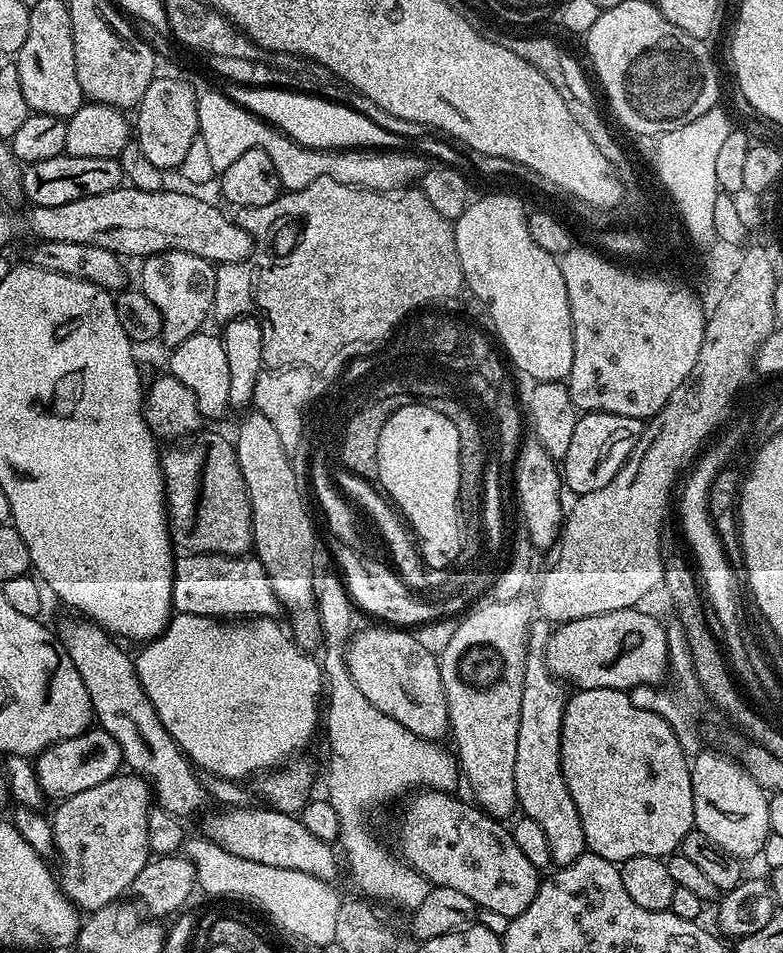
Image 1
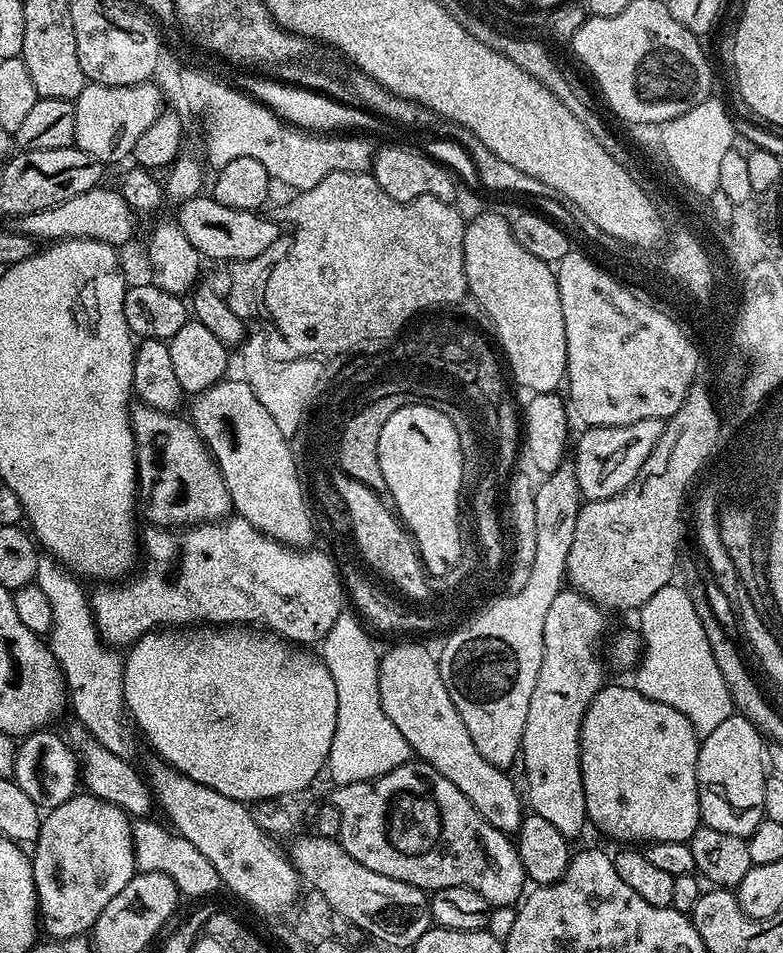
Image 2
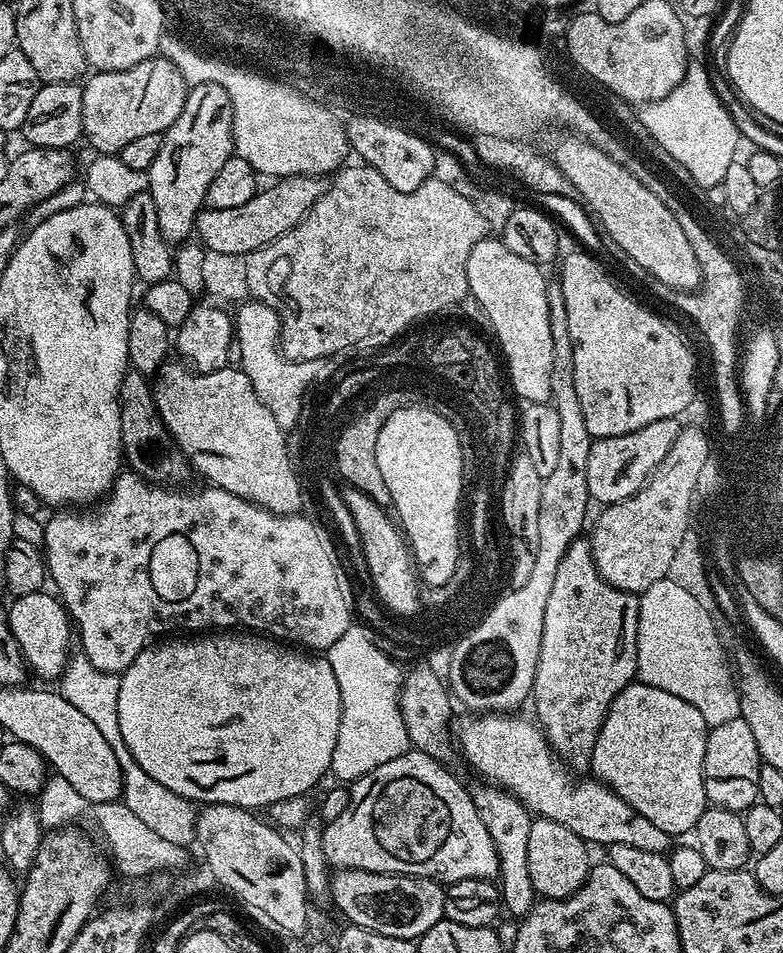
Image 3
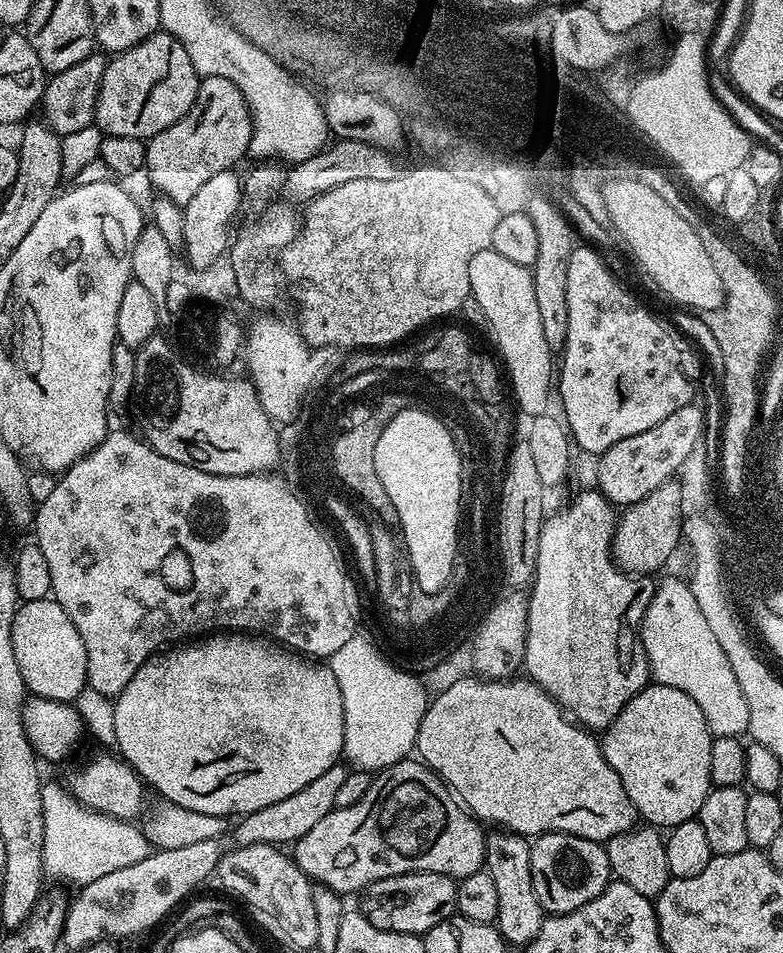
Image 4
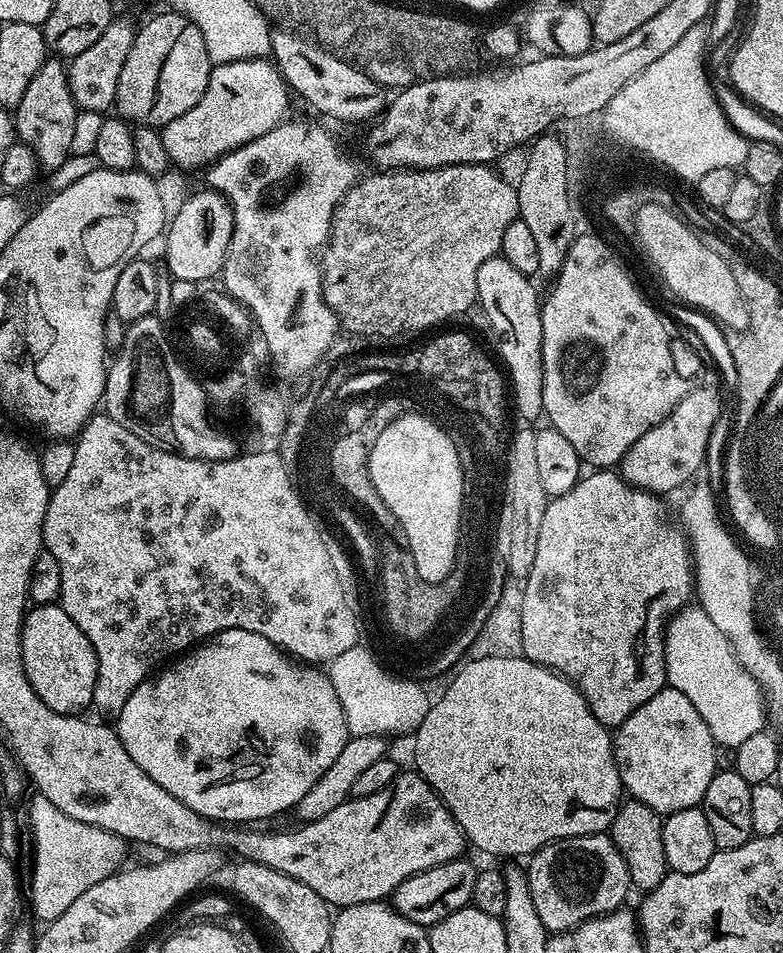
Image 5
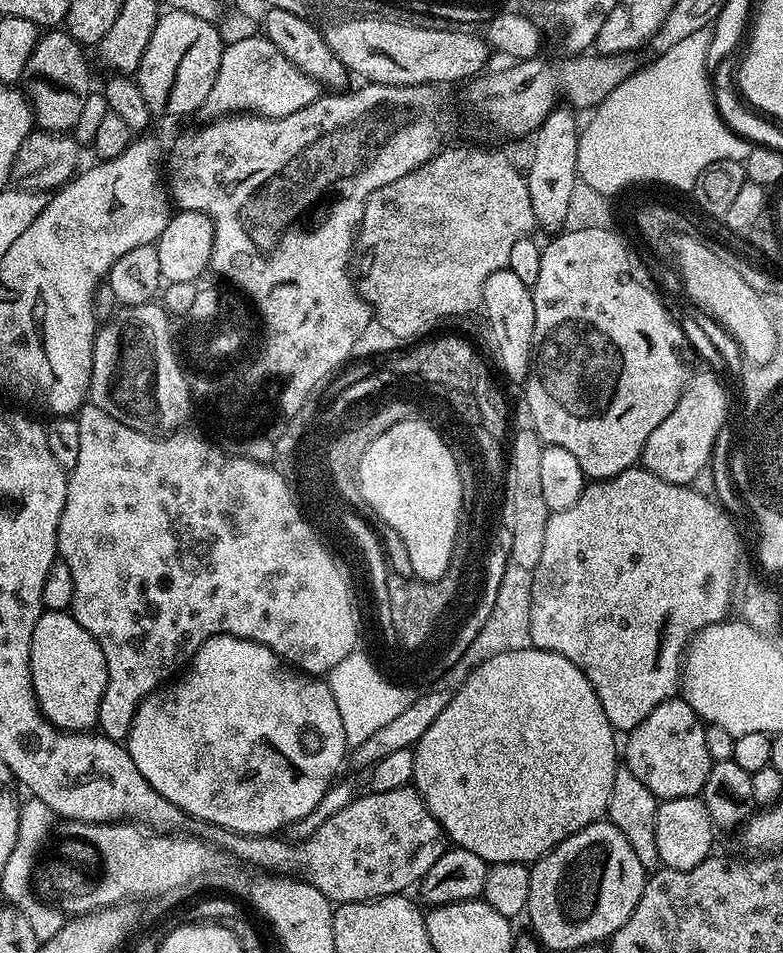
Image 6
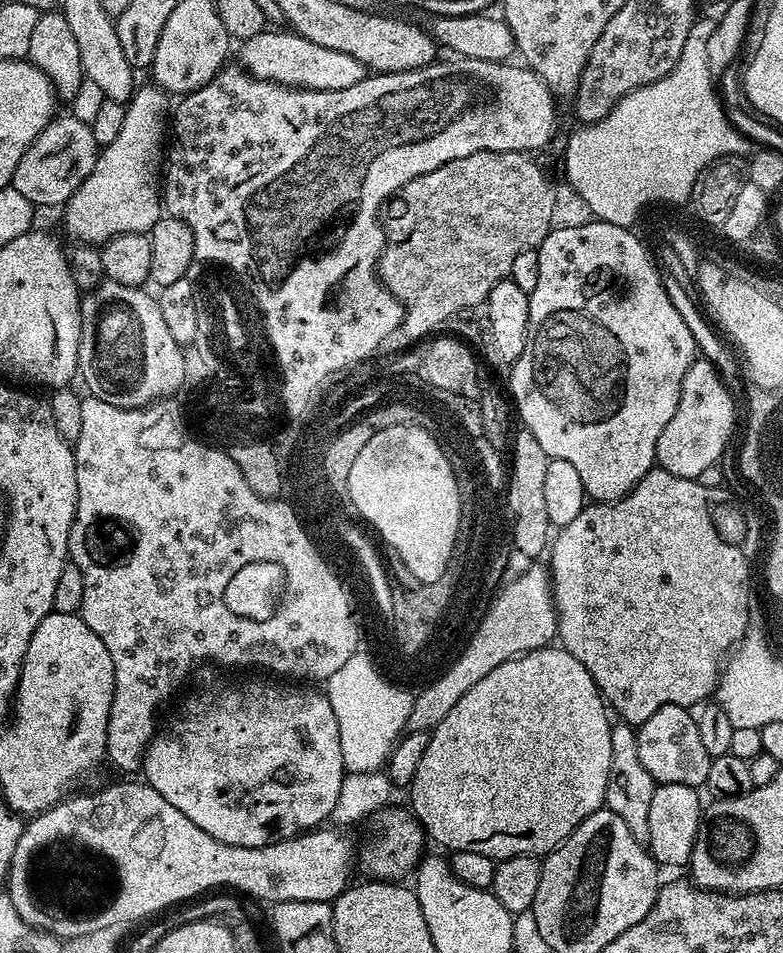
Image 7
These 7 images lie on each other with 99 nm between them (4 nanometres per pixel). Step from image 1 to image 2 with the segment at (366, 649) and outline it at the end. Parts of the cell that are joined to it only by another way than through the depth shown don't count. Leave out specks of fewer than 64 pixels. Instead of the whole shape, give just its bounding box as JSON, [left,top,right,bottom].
[379,642,526,834]

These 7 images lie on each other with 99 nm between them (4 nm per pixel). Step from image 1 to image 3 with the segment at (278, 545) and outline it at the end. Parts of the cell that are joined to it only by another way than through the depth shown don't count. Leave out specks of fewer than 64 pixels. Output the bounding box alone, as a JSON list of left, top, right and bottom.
[154,362,298,516]

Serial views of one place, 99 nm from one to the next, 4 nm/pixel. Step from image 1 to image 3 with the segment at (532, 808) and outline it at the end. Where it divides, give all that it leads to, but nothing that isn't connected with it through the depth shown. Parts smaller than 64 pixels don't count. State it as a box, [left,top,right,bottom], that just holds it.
[531,538,640,765]

